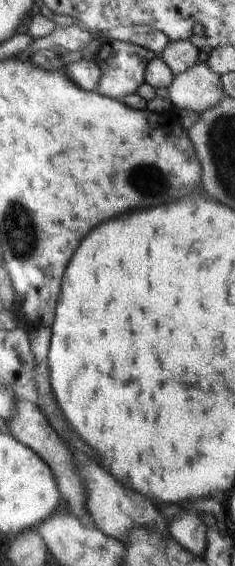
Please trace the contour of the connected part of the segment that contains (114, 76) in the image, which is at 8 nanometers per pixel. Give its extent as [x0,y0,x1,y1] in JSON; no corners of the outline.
[90,39,156,99]

